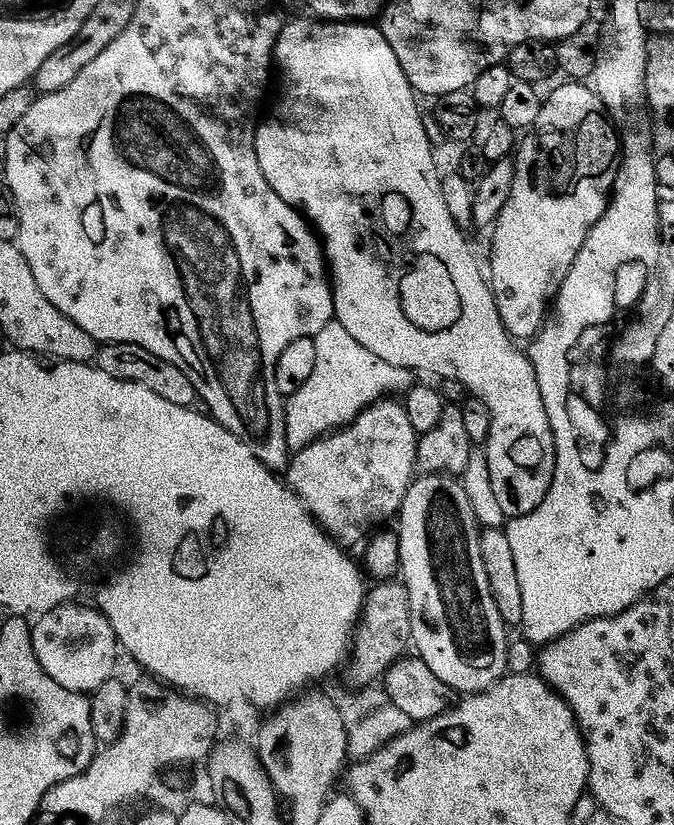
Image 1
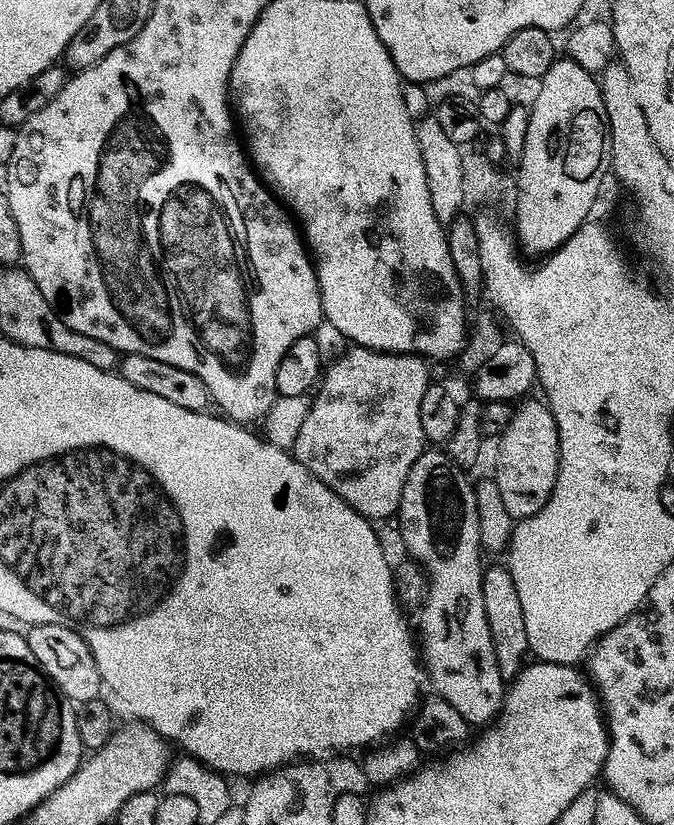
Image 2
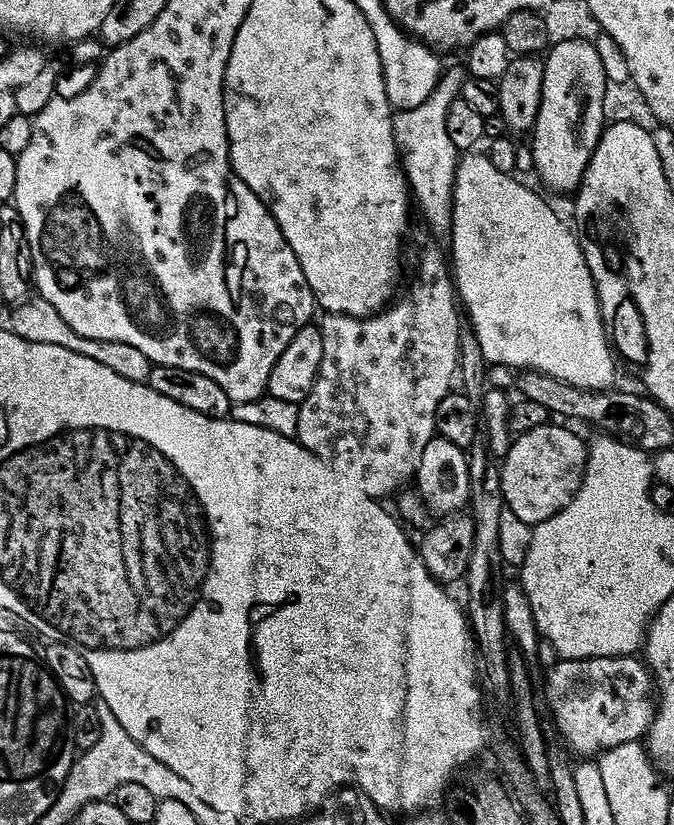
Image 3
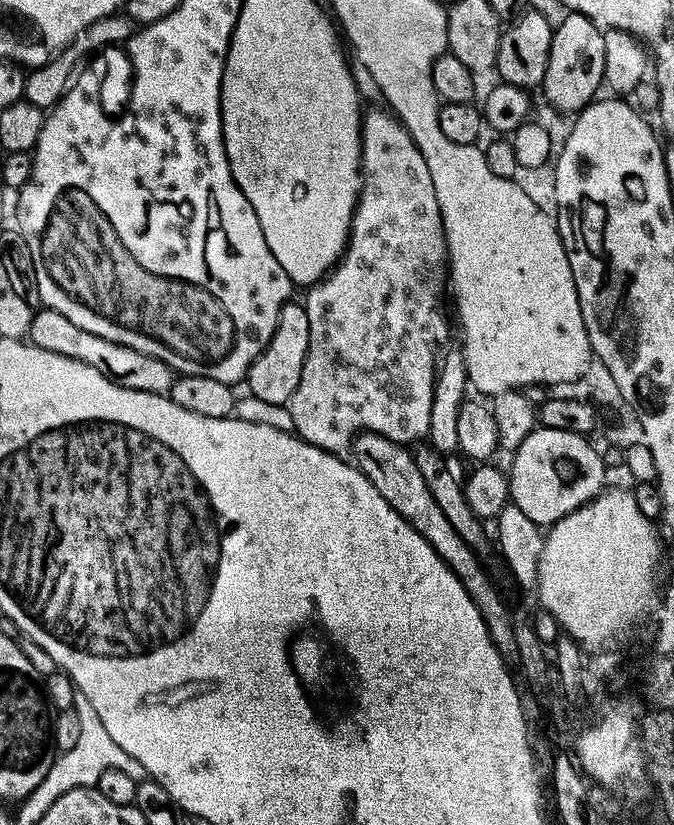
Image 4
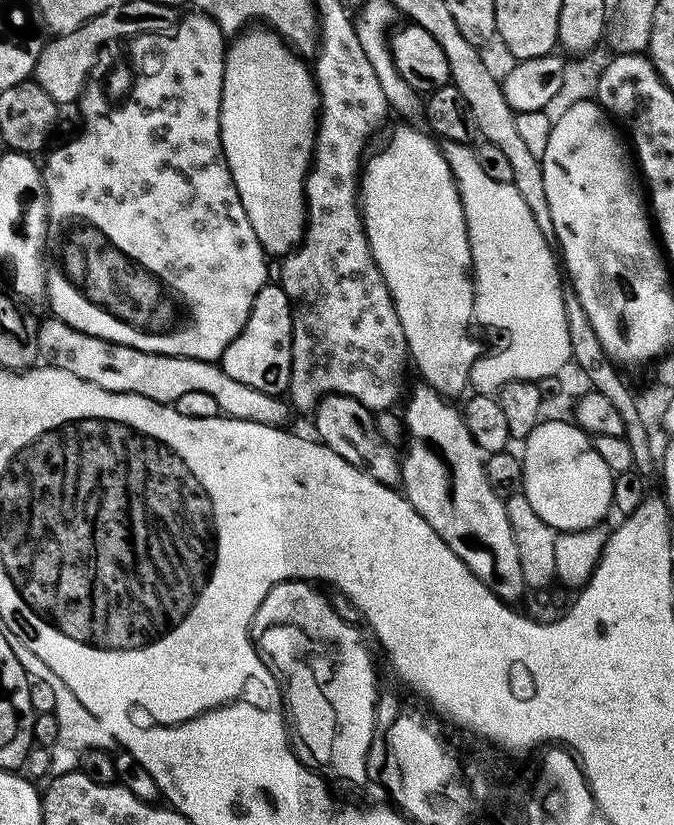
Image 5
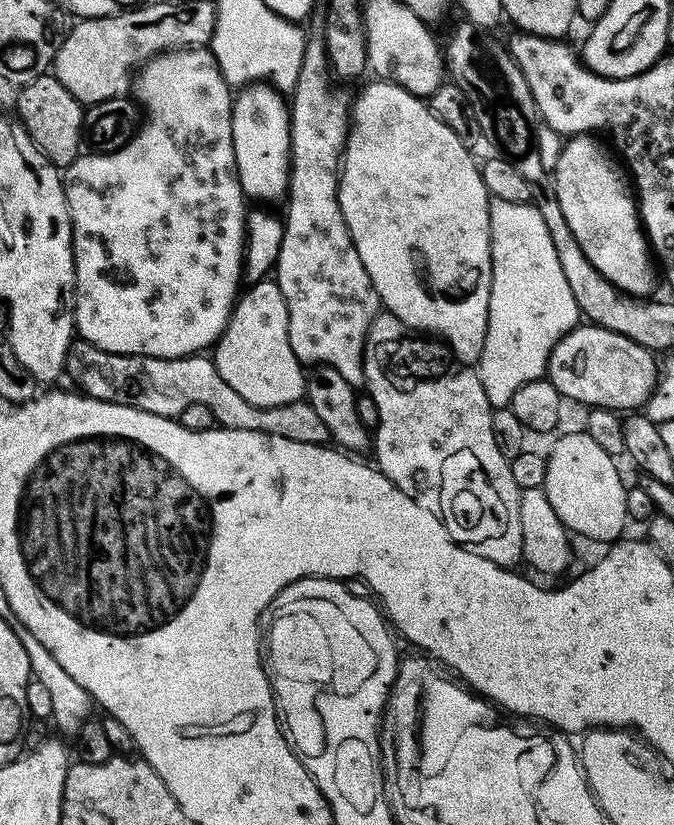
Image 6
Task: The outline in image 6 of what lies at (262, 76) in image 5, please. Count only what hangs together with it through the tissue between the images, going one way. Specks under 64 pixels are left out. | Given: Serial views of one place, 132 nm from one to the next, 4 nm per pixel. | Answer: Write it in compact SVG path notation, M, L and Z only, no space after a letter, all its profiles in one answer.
M251 83L235 93L232 101L232 141L236 175L240 177L240 189L245 197L276 200L287 193L292 151L291 129L289 105L271 84Z

